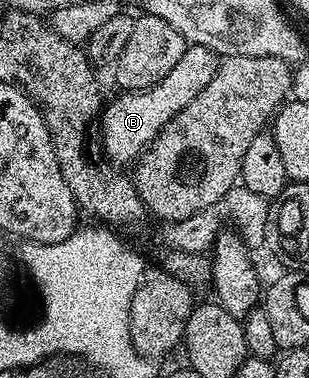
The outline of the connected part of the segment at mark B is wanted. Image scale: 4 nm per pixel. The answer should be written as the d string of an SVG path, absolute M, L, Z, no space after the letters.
M191 44L184 50L180 62L160 78L151 88L144 88L140 92L122 94L119 100L114 100L105 105L100 112L100 125L102 124L102 148L106 151L106 156L111 165L118 164L133 165L138 157L150 147L151 142L158 137L160 130L188 102L212 82L220 63L218 53L208 50L199 44Z

